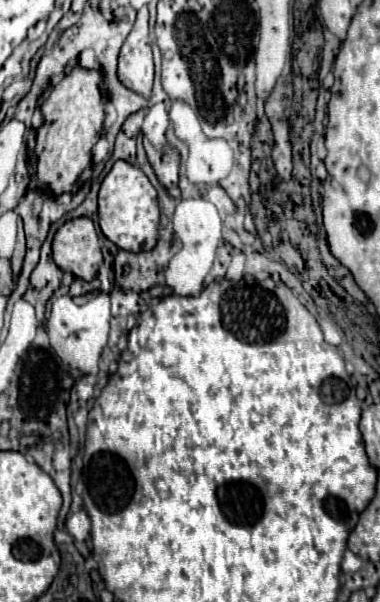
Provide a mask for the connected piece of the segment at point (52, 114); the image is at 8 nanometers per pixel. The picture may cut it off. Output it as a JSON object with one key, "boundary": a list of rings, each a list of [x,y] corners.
{"boundary":[[[73,66],[73,70],[51,90],[41,106],[45,126],[37,134],[37,178],[47,184],[55,194],[69,192],[79,174],[91,162],[91,150],[99,142],[105,120],[105,98],[101,92],[103,76],[99,70]]]}

